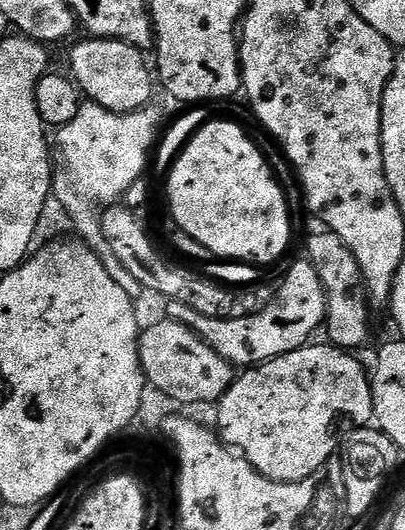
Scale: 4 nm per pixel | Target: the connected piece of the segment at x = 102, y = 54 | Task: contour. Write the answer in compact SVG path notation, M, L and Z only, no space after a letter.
M88 36L85 39L85 42L78 43L72 50L71 73L77 79L84 78L85 87L100 86L100 105L115 114L133 114L136 110L145 109L151 103L148 101L152 98L152 78L154 82L149 59L148 62L144 59L145 51L118 38Z

